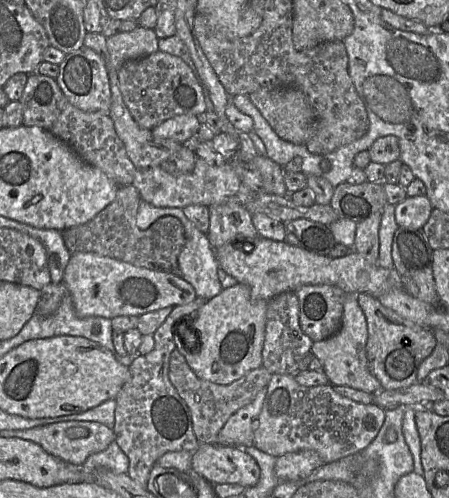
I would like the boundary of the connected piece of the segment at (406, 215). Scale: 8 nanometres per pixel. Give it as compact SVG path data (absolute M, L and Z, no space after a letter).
M426 195L406 197L395 206L395 220L398 226L422 230L428 221L433 207Z

